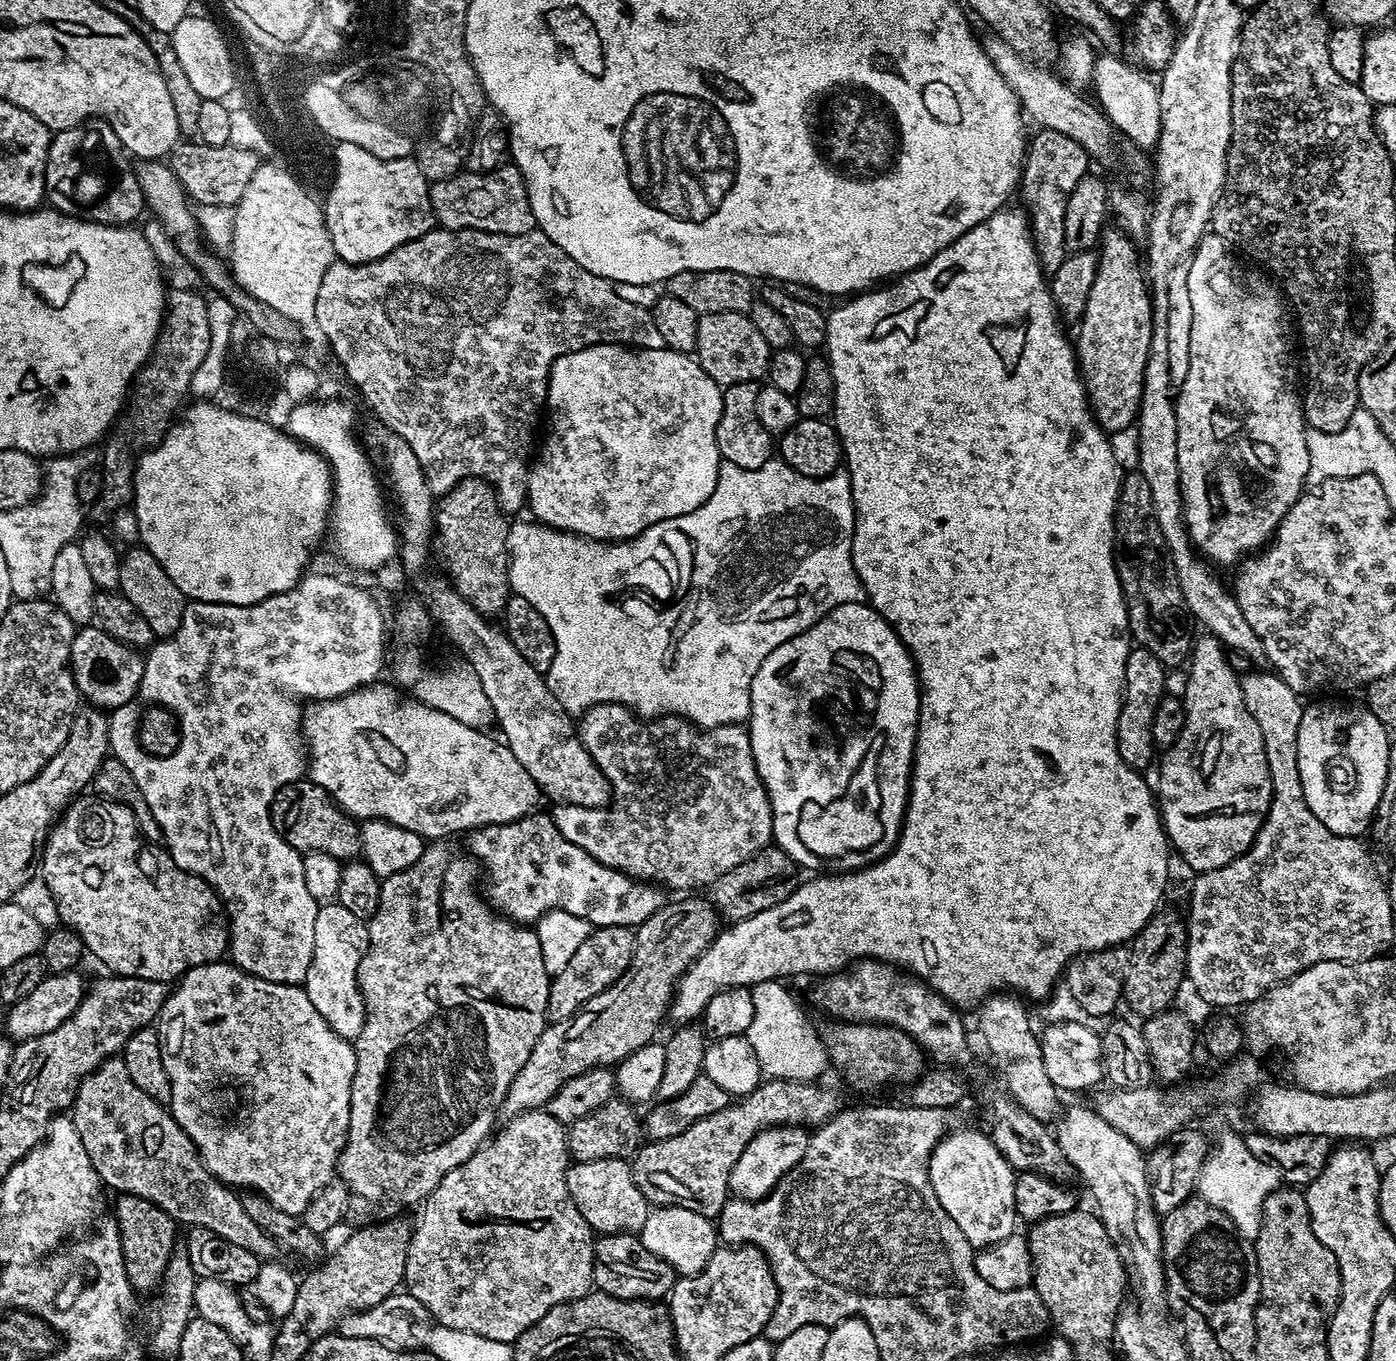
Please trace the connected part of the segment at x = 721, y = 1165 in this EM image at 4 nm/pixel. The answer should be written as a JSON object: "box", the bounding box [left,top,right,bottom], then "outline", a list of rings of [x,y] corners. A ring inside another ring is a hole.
{"box":[631,1079,841,1218],"outline":[[[765,1079],[754,1091],[735,1102],[729,1103],[727,1108],[718,1110],[718,1114],[710,1114],[710,1118],[702,1118],[690,1126],[690,1130],[682,1130],[674,1138],[653,1140],[645,1143],[636,1152],[631,1161],[634,1182],[638,1182],[638,1190],[648,1199],[652,1206],[675,1206],[694,1210],[694,1214],[702,1214],[709,1218],[719,1217],[724,1209],[724,1203],[730,1199],[728,1179],[738,1162],[742,1158],[742,1150],[760,1132],[768,1128],[782,1128],[785,1126],[821,1126],[841,1111],[840,1100],[828,1088],[819,1088],[816,1082],[801,1082],[799,1080]]]}

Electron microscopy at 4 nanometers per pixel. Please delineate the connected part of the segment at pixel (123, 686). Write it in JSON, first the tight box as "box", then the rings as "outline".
{"box":[70,624,144,710],"outline":[[[88,624],[77,629],[74,642],[71,643],[70,666],[81,697],[93,707],[115,710],[131,703],[139,695],[144,673],[141,653],[118,642],[97,625]]]}

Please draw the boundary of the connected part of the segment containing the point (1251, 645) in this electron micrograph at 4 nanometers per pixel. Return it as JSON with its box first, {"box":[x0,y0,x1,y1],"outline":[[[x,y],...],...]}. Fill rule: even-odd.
{"box":[1136,276,1266,664],"outline":[[[1146,276],[1147,283],[1150,289],[1150,295],[1152,297],[1152,334],[1151,334],[1151,346],[1148,351],[1148,358],[1146,364],[1146,370],[1143,376],[1143,396],[1140,399],[1139,414],[1137,416],[1136,431],[1138,430],[1138,464],[1137,469],[1142,473],[1143,477],[1147,480],[1147,485],[1150,488],[1151,494],[1151,506],[1155,510],[1156,521],[1158,522],[1159,528],[1162,530],[1165,544],[1168,545],[1169,556],[1172,560],[1172,565],[1175,566],[1175,572],[1178,574],[1179,585],[1182,587],[1183,600],[1187,604],[1189,615],[1196,621],[1196,619],[1205,627],[1205,631],[1208,631],[1211,635],[1219,638],[1220,643],[1231,651],[1240,652],[1246,654],[1251,663],[1260,664],[1266,662],[1265,658],[1265,647],[1262,646],[1261,639],[1254,634],[1254,630],[1251,629],[1250,624],[1247,622],[1245,615],[1242,614],[1241,607],[1238,606],[1235,595],[1228,589],[1224,588],[1223,584],[1208,570],[1209,565],[1200,558],[1195,558],[1195,549],[1192,547],[1192,541],[1188,536],[1188,530],[1184,525],[1183,521],[1183,504],[1181,502],[1180,492],[1180,475],[1178,474],[1177,464],[1177,414],[1174,399],[1174,382],[1170,378],[1170,366],[1169,366],[1169,283],[1164,281],[1164,284],[1160,284],[1160,280],[1156,280],[1156,276]]]}

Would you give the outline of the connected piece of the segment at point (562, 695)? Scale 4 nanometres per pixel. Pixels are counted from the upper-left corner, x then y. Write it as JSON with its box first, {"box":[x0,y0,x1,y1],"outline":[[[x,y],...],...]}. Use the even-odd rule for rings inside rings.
{"box":[508,458,865,728],"outline":[[[779,458],[767,460],[758,470],[742,470],[738,466],[724,462],[720,465],[714,494],[710,494],[710,498],[701,508],[685,516],[658,522],[632,540],[619,542],[588,540],[584,536],[561,532],[559,528],[550,528],[546,524],[531,523],[527,524],[526,521],[520,520],[508,529],[508,587],[515,595],[526,598],[526,602],[530,602],[530,606],[534,606],[534,610],[538,610],[538,614],[542,614],[542,618],[546,618],[550,626],[556,643],[556,653],[554,662],[546,673],[548,689],[552,691],[554,698],[558,698],[558,702],[562,702],[562,706],[569,714],[583,714],[595,704],[624,704],[629,709],[635,710],[639,717],[682,716],[700,728],[744,724],[750,714],[750,686],[766,654],[782,646],[782,642],[802,634],[839,604],[858,604],[865,599],[864,588],[860,584],[852,561],[852,535],[856,525],[856,511],[852,501],[850,478],[844,470],[837,470],[831,476],[810,478],[798,474]],[[638,556],[640,558],[648,556],[648,560],[652,562],[654,582],[662,581],[664,572],[676,572],[676,577],[668,588],[668,601],[665,604],[663,601],[653,612],[642,610],[640,604],[634,602],[634,598],[622,600],[620,592],[612,590],[614,578],[622,570],[630,570],[630,566],[634,566]]]}

